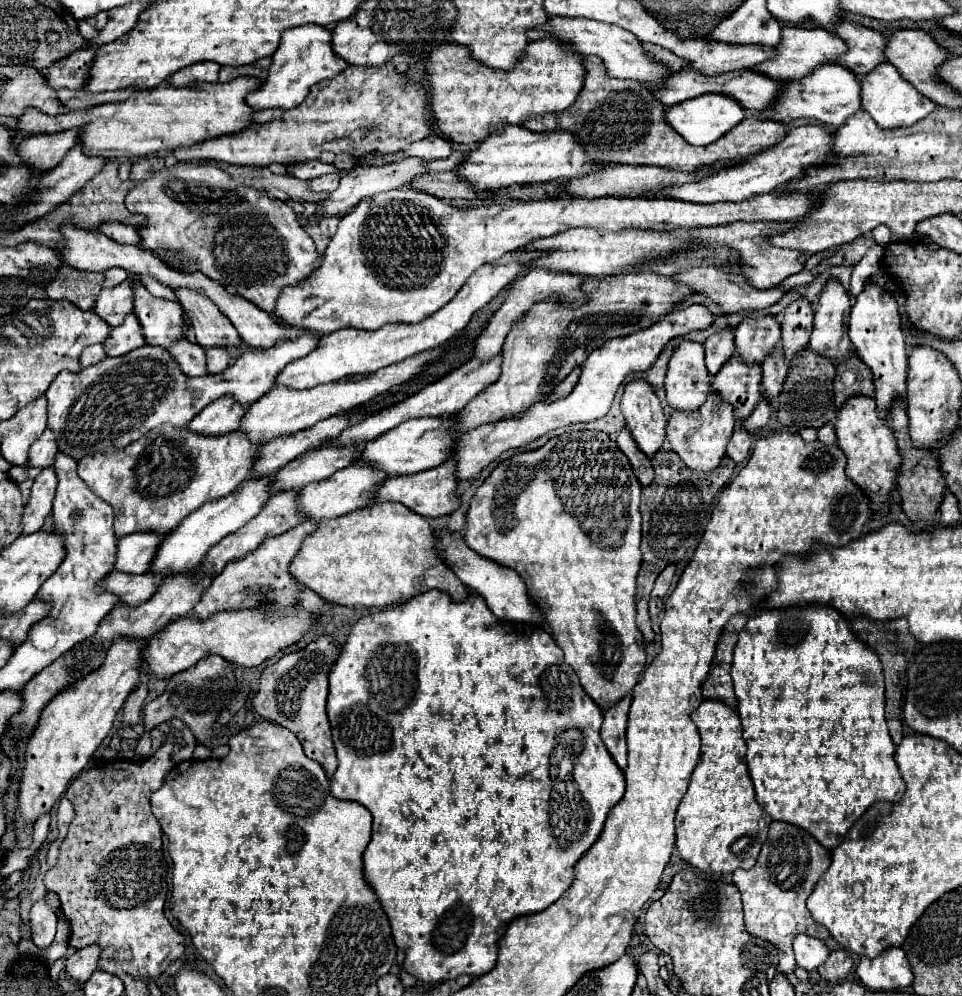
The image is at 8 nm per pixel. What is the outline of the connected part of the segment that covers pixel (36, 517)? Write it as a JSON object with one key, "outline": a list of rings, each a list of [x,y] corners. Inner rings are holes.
{"outline":[[[49,466],[49,468],[41,470],[41,474],[35,478],[35,482],[31,486],[29,500],[21,514],[21,528],[23,528],[21,534],[33,534],[45,524],[45,518],[51,512],[55,486],[57,486],[57,476],[55,476],[53,468]]]}

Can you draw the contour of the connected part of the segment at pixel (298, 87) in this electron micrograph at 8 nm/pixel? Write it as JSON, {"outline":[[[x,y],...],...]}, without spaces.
{"outline":[[[307,24],[307,26],[285,30],[281,34],[279,48],[273,54],[273,62],[271,62],[267,80],[263,82],[263,86],[259,90],[251,92],[251,96],[247,98],[247,104],[253,110],[265,110],[265,108],[289,110],[289,108],[299,106],[305,100],[305,96],[313,84],[341,74],[341,70],[347,68],[349,64],[333,52],[331,38],[333,36],[325,26]]]}

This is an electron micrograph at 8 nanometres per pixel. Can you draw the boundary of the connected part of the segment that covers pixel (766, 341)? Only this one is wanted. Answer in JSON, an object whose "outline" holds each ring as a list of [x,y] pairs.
{"outline":[[[767,314],[761,318],[745,318],[735,328],[735,346],[743,362],[761,364],[781,340],[781,326],[777,316]]]}

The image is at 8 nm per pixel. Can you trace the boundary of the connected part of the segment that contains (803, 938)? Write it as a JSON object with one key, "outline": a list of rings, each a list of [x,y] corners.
{"outline":[[[807,934],[795,936],[795,940],[793,940],[793,952],[795,952],[797,966],[805,968],[807,972],[817,970],[829,958],[827,944],[821,942],[819,938],[807,936]]]}

